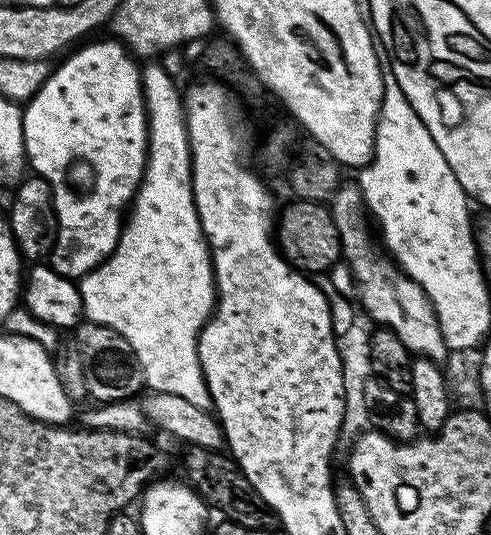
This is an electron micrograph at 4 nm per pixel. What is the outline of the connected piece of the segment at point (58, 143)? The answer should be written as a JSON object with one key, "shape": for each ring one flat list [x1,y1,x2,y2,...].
{"shape":[[107,38,85,47,77,46,73,55,65,54,65,59,49,70,44,84,22,107,27,162,52,188,52,208,57,221,52,251,60,251,60,243,68,239,64,235,68,227,72,231,92,231,92,239,76,235,72,263,88,263,92,255,106,260,120,240,123,227,126,203,116,195,109,199,83,199,84,190,94,186,96,179,138,181,144,175,144,162,148,159,148,121,141,68,136,68,137,60,119,39]]}

